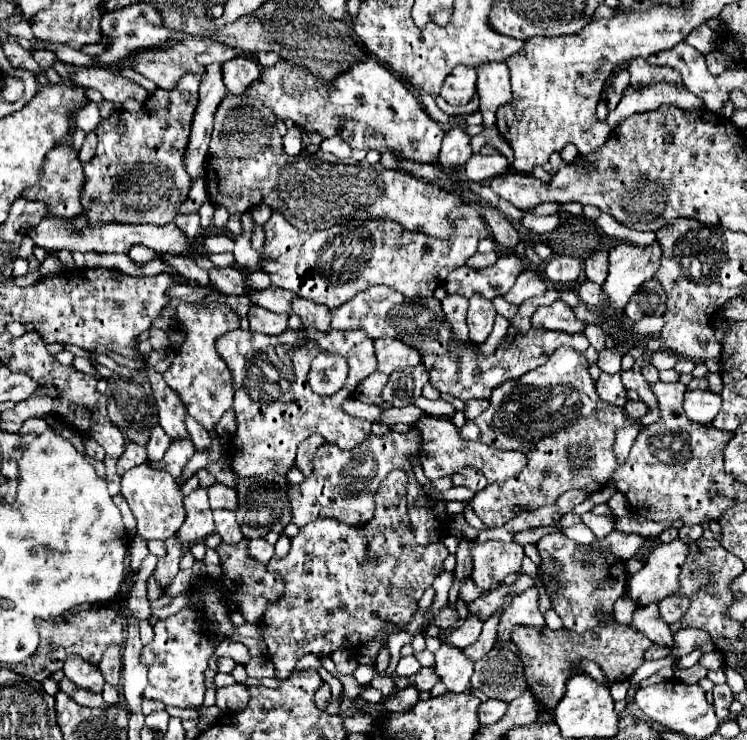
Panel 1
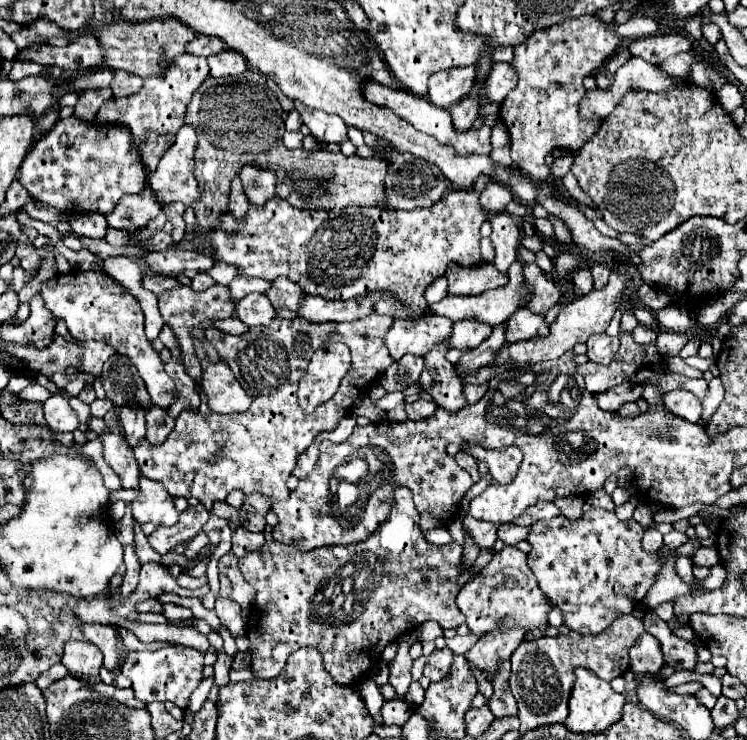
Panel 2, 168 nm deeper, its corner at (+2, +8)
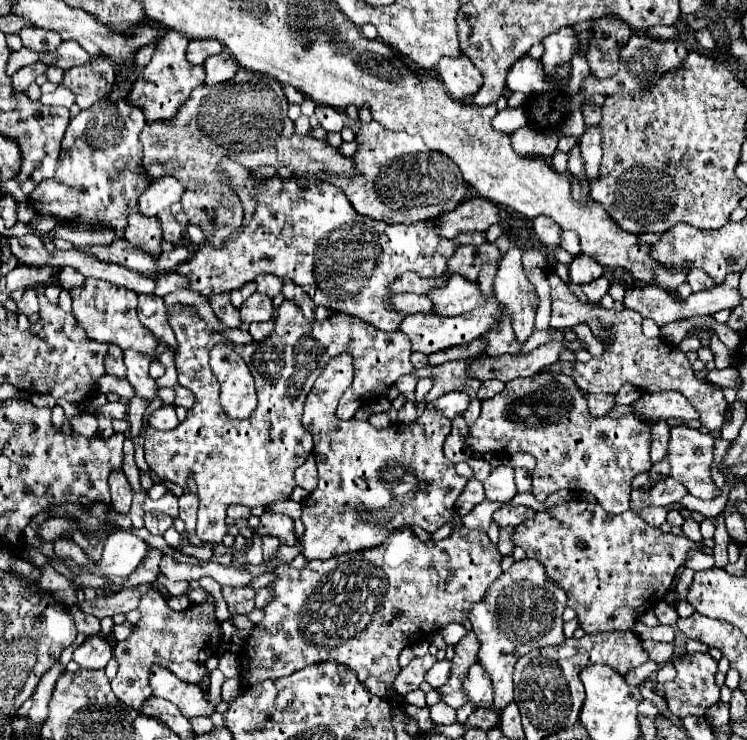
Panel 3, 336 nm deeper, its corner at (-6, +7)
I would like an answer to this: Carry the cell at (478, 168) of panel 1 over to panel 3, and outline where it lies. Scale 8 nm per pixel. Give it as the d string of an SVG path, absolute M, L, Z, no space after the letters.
M315 109L315 115L325 131L339 133L343 129L343 115L337 109Z

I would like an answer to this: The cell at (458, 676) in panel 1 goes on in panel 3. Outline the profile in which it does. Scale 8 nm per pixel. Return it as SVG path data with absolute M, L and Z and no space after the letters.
M443 659L443 661L437 661L429 671L427 671L427 675L425 675L425 681L433 687L433 689L439 689L439 687L443 687L447 681L449 681L449 667L451 667L451 663L447 661L447 659Z

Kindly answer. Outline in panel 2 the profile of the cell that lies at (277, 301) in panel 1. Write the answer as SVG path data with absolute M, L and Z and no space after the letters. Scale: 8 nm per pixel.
M237 276L237 278L229 284L231 296L233 296L235 300L245 298L245 294L249 294L249 292L265 294L271 286L273 286L273 282L269 282L269 280L263 280L263 278L249 278L249 276Z

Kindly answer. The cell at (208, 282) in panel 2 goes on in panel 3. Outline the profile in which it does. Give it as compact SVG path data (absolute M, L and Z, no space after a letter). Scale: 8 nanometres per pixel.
M227 293L213 295L209 301L211 301L211 307L215 311L215 317L219 319L221 325L225 325L229 329L239 329L241 327L241 321L237 317L237 309L231 305Z

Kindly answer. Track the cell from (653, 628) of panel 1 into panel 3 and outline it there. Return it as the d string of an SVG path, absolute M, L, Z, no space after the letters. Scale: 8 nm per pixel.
M693 653L683 655L673 661L677 669L677 677L671 683L665 683L665 701L669 703L669 711L673 719L683 719L687 715L705 717L705 711L719 701L719 687L715 683L717 661L709 657L709 653Z

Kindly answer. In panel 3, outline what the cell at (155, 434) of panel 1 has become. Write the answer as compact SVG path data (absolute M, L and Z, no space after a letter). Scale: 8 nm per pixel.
M163 405L161 409L153 411L147 421L149 421L151 427L155 427L159 431L169 431L169 429L179 425L177 415L175 415L175 405Z

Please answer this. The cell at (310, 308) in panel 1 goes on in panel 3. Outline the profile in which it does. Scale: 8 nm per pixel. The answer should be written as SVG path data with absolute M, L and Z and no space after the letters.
M259 275L255 279L257 283L257 293L265 293L269 297L275 297L281 293L281 279L273 277L273 275Z

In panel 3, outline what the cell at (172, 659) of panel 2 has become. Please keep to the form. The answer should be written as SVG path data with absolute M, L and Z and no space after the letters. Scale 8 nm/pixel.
M153 665L149 685L155 697L175 703L187 719L211 717L211 713L215 711L215 705L211 705L203 697L201 689L189 683L181 683L175 673L169 673L167 669L161 669L159 665Z

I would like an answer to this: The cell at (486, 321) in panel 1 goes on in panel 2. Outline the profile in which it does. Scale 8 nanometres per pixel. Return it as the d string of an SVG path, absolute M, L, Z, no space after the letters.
M459 320L453 324L449 344L453 348L475 348L491 334L491 330L493 328L481 320Z

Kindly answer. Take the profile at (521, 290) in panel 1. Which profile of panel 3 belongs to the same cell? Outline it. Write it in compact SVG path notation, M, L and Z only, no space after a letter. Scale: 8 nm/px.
M551 273L549 275L551 285L551 297L553 297L553 313L551 313L551 327L573 327L579 323L589 325L595 339L599 339L605 345L605 353L601 357L593 357L587 363L581 361L557 361L553 365L547 365L541 373L563 373L573 377L577 387L585 393L617 393L623 383L633 383L641 391L653 393L653 391L679 391L683 393L693 407L699 411L701 425L709 427L711 431L719 431L723 427L723 413L727 407L727 399L723 395L723 389L713 387L707 381L697 379L691 361L683 351L679 351L675 345L667 345L661 339L647 339L641 333L641 321L643 317L637 311L623 309L603 309L591 303L581 303L565 285L563 281Z

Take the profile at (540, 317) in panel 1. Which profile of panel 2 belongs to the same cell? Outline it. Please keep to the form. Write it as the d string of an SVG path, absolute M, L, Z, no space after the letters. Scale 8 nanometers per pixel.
M519 308L517 312L513 312L513 316L507 322L507 340L521 342L533 336L545 336L547 330L549 324L543 314L533 314L527 308Z

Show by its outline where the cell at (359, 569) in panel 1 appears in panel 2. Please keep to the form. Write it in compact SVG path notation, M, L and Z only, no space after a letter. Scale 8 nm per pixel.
M397 486L393 488L393 506L391 506L391 516L377 528L377 532L373 532L367 540L363 542L357 542L357 544L349 544L349 546L321 546L321 548L315 548L315 550L307 550L307 552L301 552L297 548L293 548L293 544L277 544L277 542L265 542L265 546L253 554L247 554L239 560L239 568L241 568L241 574L243 578L257 590L257 600L255 600L255 606L251 610L251 616L247 620L247 638L249 638L249 652L253 656L253 664L251 664L251 670L255 672L257 678L275 678L279 676L279 672L283 670L287 658L291 652L303 648L303 646L313 646L315 650L321 652L323 656L323 664L325 664L325 670L343 686L349 686L349 684L355 684L359 682L369 670L371 666L375 666L381 658L381 652L383 648L387 646L387 642L391 640L397 640L401 634L421 626L423 622L427 620L435 620L441 624L441 628L457 628L459 624L465 622L465 616L461 616L461 610L457 608L455 604L455 598L457 598L457 592L461 590L459 584L457 584L457 576L459 572L463 572L465 568L461 566L461 550L463 546L457 544L457 542L451 542L451 544L445 544L445 546L437 546L437 544L429 544L421 532L421 528L417 526L417 518L419 518L419 512L415 510L415 504L413 504L413 494L409 492L407 486Z

